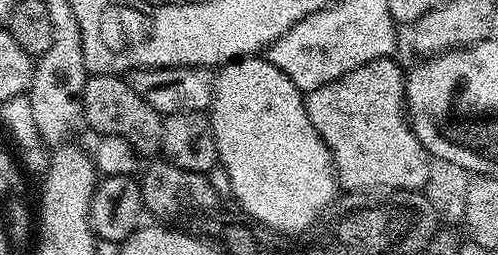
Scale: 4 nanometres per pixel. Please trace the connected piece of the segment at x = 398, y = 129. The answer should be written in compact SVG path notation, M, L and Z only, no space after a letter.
M391 57L368 61L368 65L360 65L360 69L352 69L352 73L344 73L344 77L328 85L320 85L320 89L305 96L308 121L312 121L316 133L330 151L336 183L341 190L343 187L346 191L418 193L429 181L432 156L424 149L424 145L420 145L416 133L410 127L410 120L406 117L406 81L403 68L398 68L396 60L397 58Z

